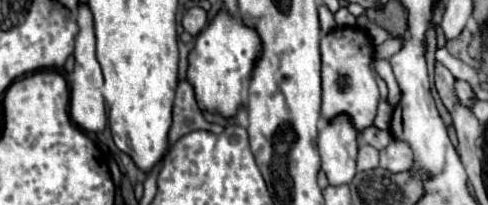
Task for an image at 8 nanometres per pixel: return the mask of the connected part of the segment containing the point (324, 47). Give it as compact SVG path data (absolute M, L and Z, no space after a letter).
M357 27L335 29L321 39L321 59L323 59L323 117L331 119L339 113L349 113L353 125L361 131L369 127L377 113L379 89L375 77L369 69L369 61L373 59L373 47L365 31Z

